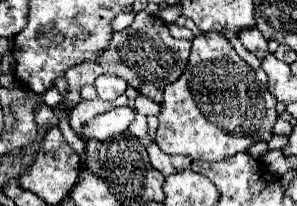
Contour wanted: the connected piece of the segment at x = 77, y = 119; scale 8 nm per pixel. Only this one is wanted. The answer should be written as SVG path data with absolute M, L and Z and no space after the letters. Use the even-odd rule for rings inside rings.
M125 94L112 101L104 101L100 100L100 98L80 100L80 102L72 108L72 112L70 112L70 126L72 126L72 130L80 136L80 134L82 134L82 128L86 126L86 122L88 122L90 118L94 118L94 116L98 116L98 114L104 114L104 112L116 108L116 106L131 107L132 103Z

